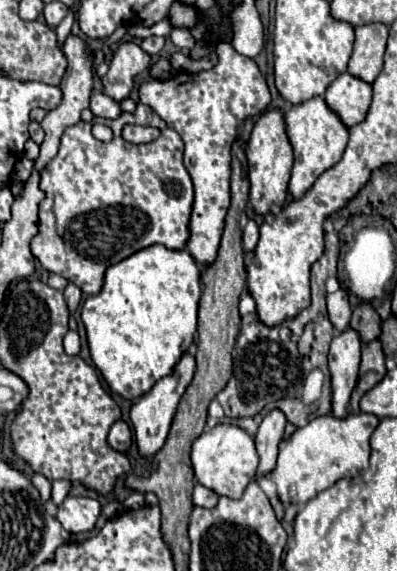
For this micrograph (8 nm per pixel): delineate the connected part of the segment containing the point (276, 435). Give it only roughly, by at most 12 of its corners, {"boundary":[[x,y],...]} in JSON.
{"boundary":[[268,412],[254,436],[260,454],[258,474],[276,466],[286,416]]}

